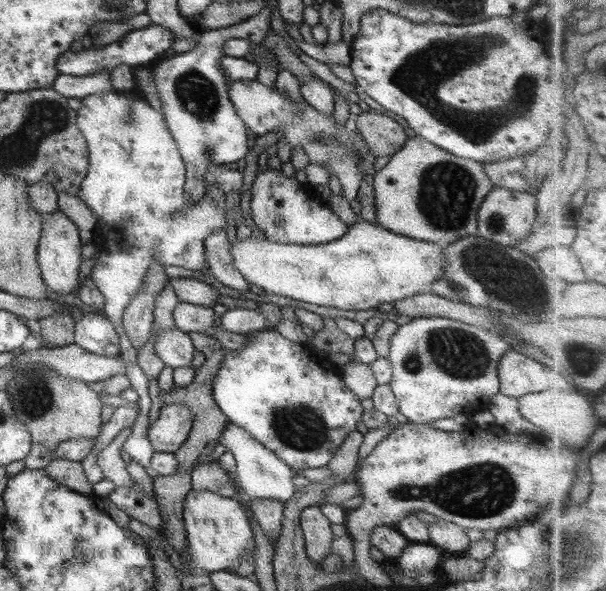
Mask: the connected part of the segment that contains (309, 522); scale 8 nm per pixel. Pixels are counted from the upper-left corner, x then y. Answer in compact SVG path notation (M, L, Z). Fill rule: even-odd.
M320 505L305 507L300 513L300 527L304 536L306 556L316 567L330 555L330 546L335 535L330 529L330 520L320 512Z

